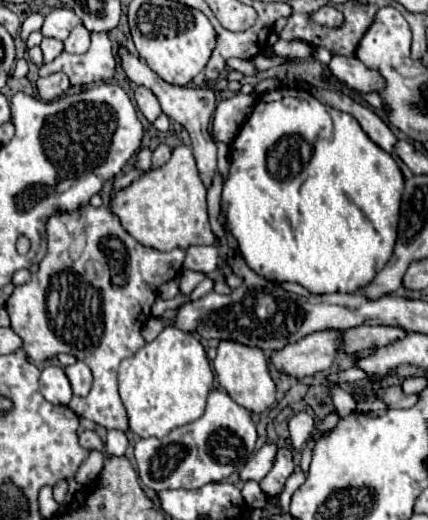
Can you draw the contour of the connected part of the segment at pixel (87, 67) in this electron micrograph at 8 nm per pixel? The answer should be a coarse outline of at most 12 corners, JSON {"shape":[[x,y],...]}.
{"shape":[[108,34],[84,54],[62,52],[40,74],[64,72],[72,86],[110,80],[116,54]]}

